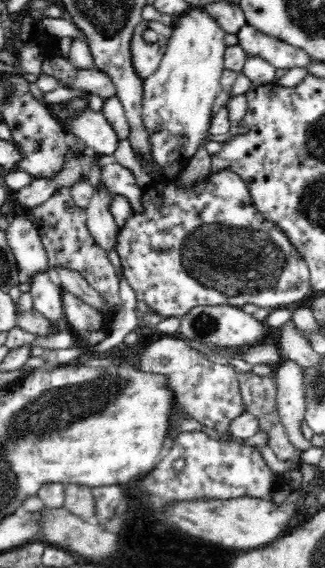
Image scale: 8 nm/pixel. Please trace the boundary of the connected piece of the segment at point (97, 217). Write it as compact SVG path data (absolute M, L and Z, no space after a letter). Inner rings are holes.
M102 183L96 190L93 190L92 198L85 209L90 234L108 252L116 246L117 234L120 230L110 212L112 196L114 193Z

